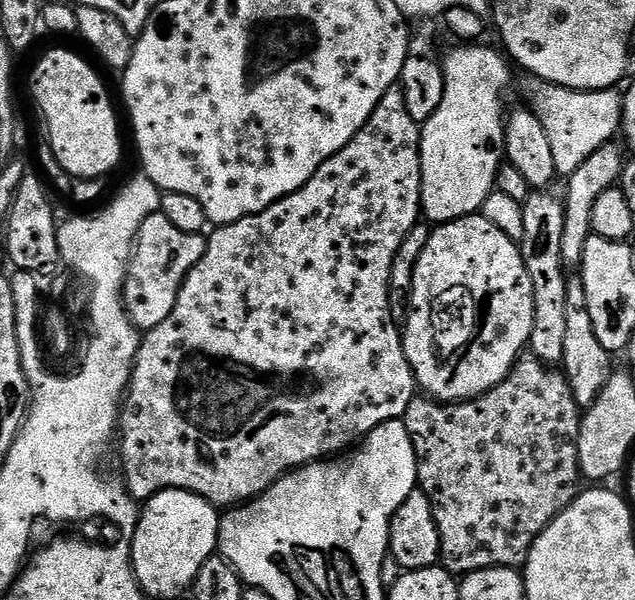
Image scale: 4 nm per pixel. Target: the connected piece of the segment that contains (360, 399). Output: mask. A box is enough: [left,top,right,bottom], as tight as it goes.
[119,86,422,509]

